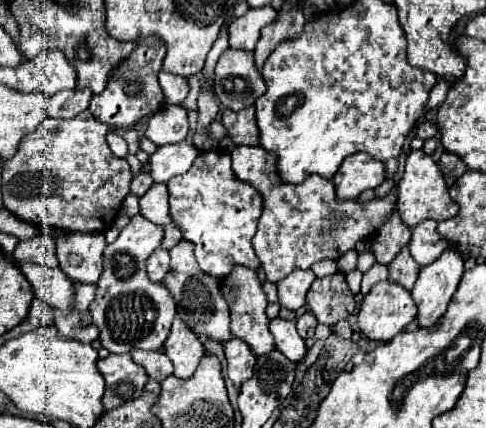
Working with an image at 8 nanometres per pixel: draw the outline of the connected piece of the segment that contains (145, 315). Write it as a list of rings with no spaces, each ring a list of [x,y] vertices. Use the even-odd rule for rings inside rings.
[[[141,214],[133,216],[131,222],[119,232],[117,240],[103,252],[103,274],[97,282],[97,298],[91,314],[93,324],[99,328],[99,340],[103,348],[113,354],[125,354],[131,350],[159,350],[169,336],[171,322],[175,318],[175,300],[163,284],[155,284],[147,278],[145,262],[161,248],[165,228],[155,224]]]

